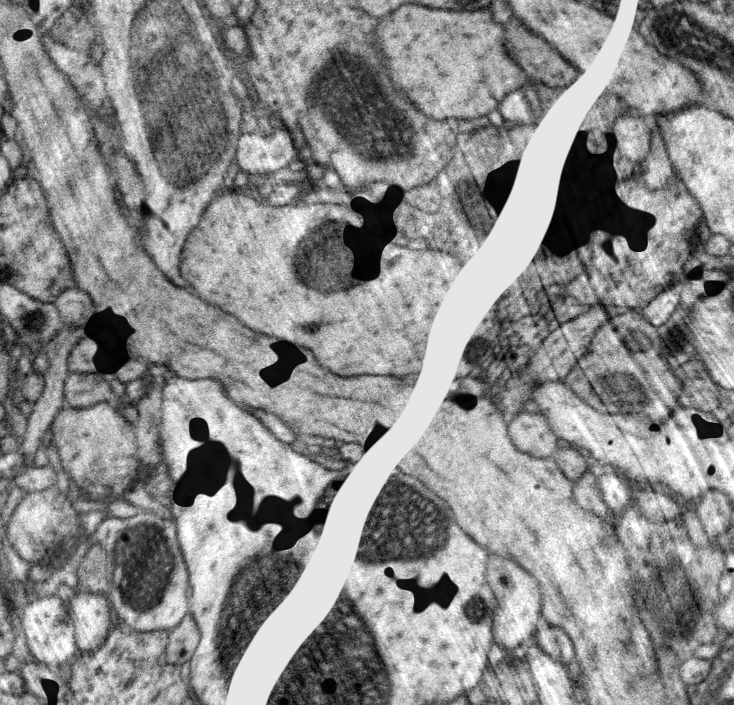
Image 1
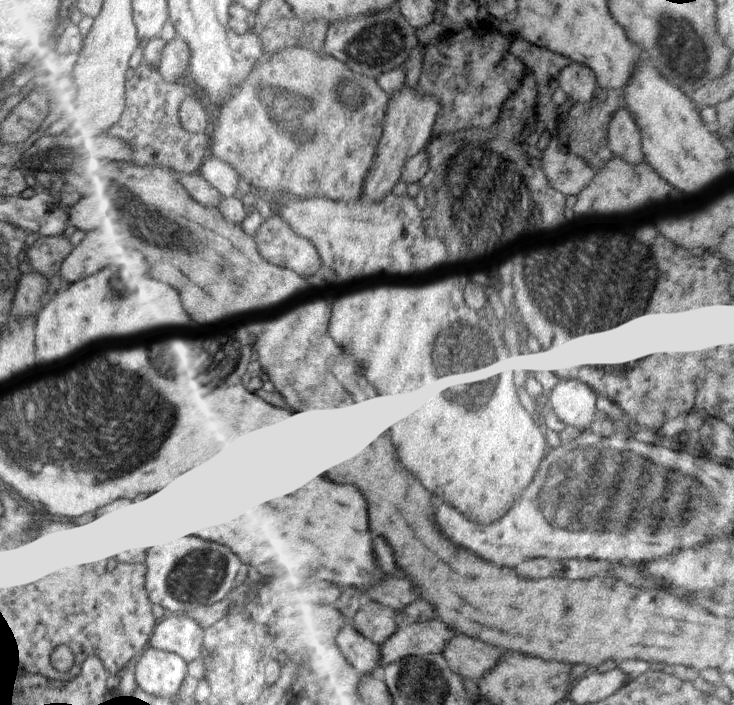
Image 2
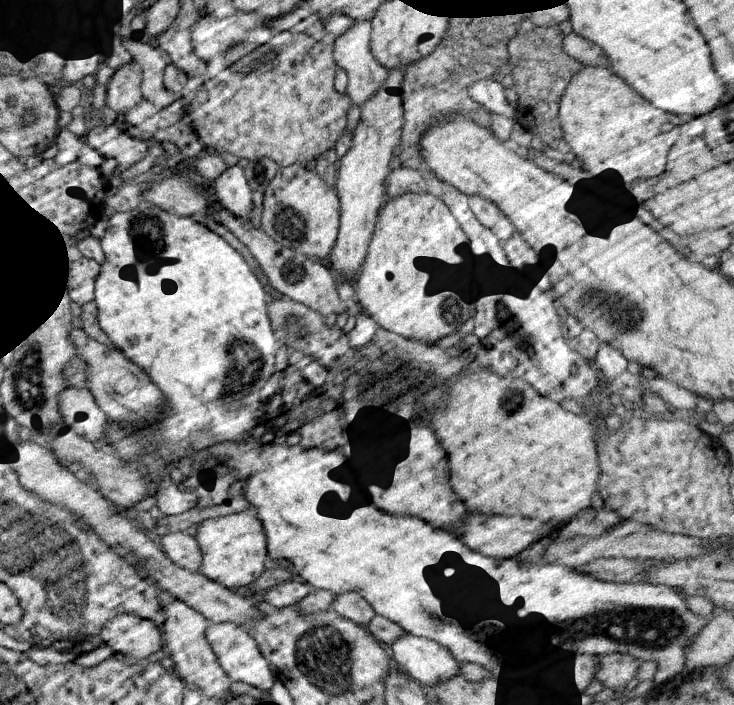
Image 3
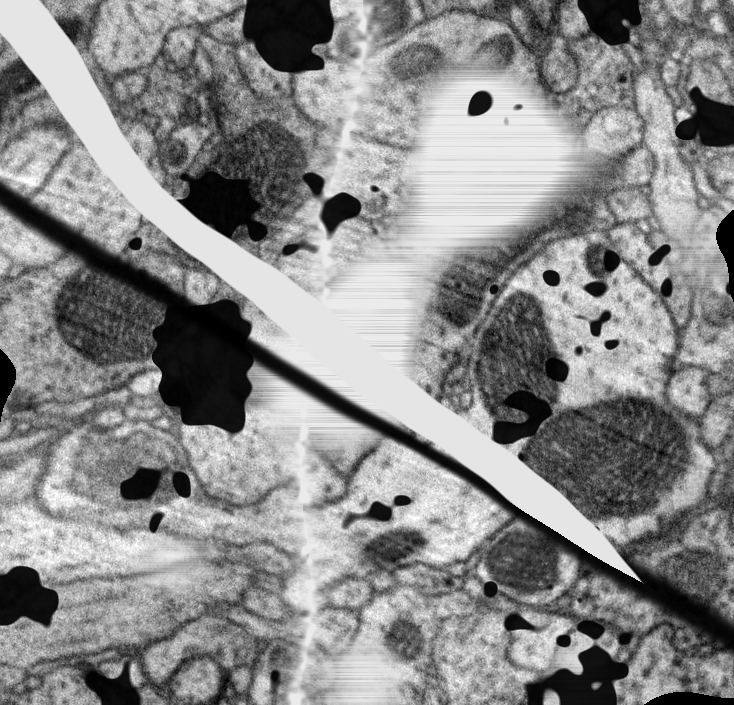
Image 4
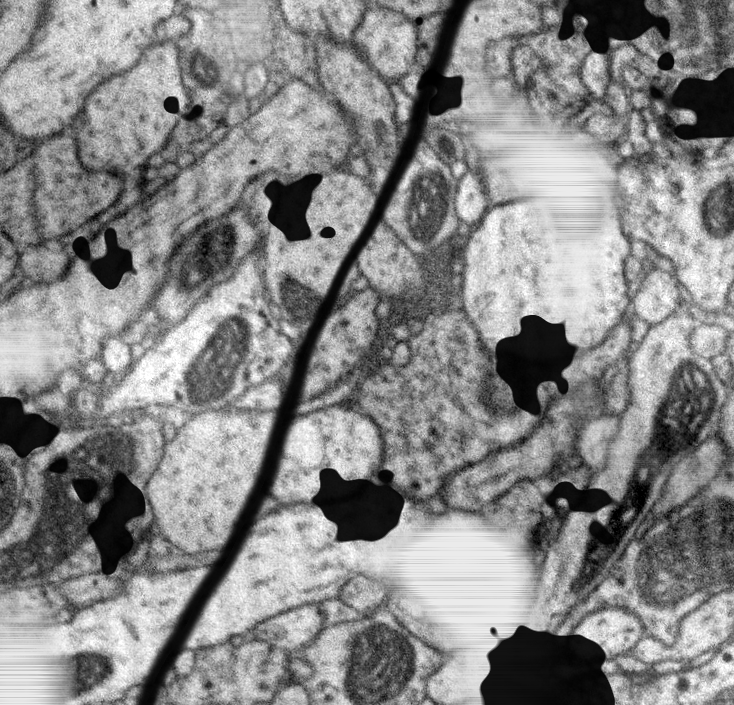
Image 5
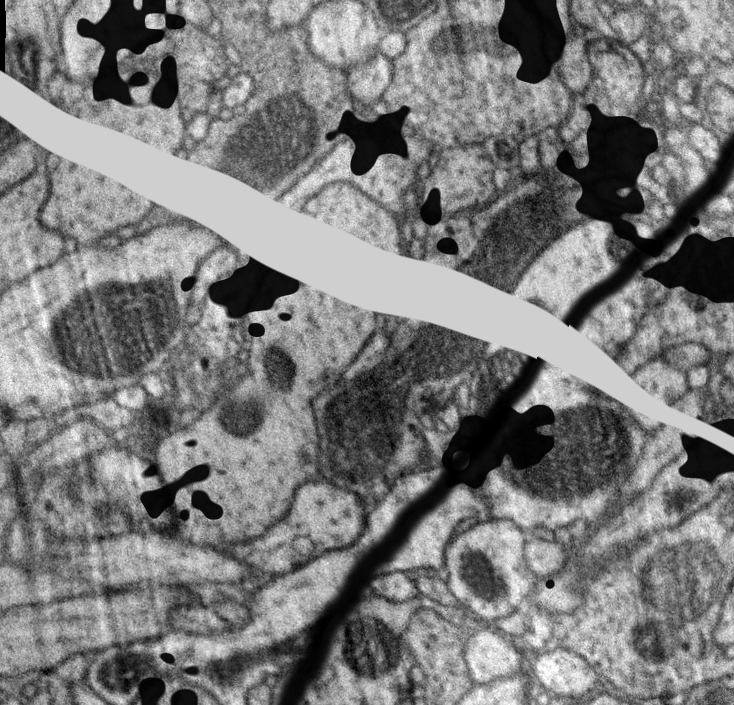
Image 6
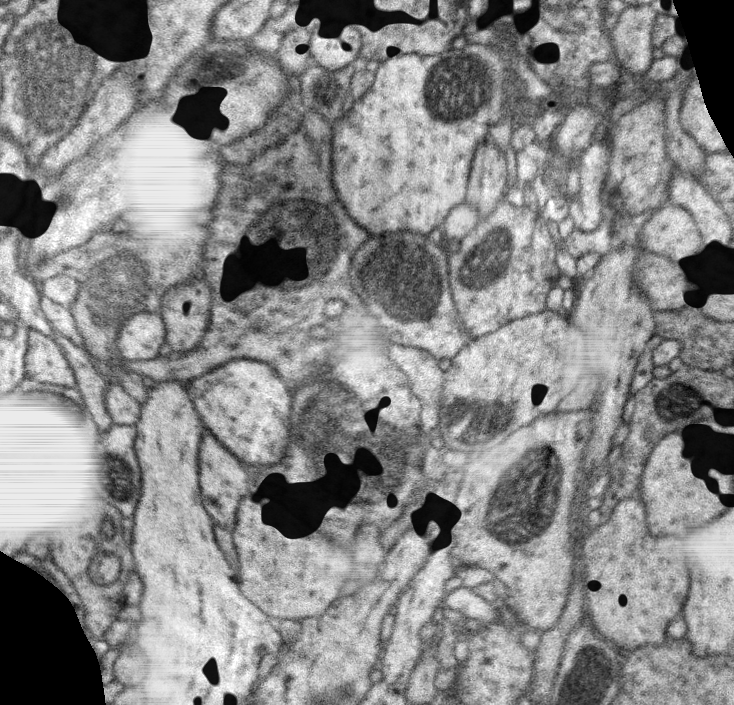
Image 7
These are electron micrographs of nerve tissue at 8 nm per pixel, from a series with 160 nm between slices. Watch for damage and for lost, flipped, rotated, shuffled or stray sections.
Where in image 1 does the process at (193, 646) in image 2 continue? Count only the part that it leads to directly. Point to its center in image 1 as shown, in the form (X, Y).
(90, 618)

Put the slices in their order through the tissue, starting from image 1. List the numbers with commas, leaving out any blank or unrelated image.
1, 2, 4, 6, 3, 5, 7

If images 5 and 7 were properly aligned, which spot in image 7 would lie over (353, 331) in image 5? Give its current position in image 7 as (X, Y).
(387, 381)

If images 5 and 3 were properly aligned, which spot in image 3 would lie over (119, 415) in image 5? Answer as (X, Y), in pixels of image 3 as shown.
(627, 404)

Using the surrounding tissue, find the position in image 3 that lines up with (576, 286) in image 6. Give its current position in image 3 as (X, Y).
(195, 298)

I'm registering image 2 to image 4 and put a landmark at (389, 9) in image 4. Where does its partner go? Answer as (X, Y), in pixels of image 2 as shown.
(357, 31)

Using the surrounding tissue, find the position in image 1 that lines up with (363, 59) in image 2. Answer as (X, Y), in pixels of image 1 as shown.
(675, 329)

